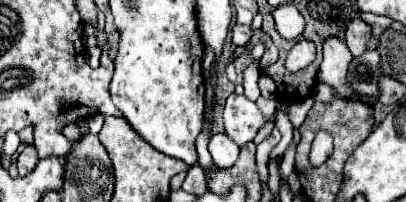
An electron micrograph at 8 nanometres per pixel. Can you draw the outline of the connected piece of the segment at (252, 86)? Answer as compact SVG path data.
M252 63L246 71L244 71L244 95L251 101L257 101L261 96L260 89L258 89L258 63Z

